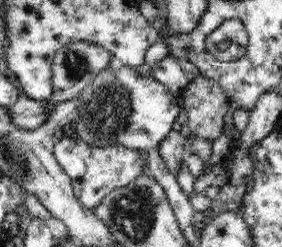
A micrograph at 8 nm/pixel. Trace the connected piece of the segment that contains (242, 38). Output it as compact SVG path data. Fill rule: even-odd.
M240 18L226 20L215 32L211 32L207 39L207 48L222 62L235 61L245 55L248 47L248 33L244 22ZM229 41L225 51L219 50L219 43Z

